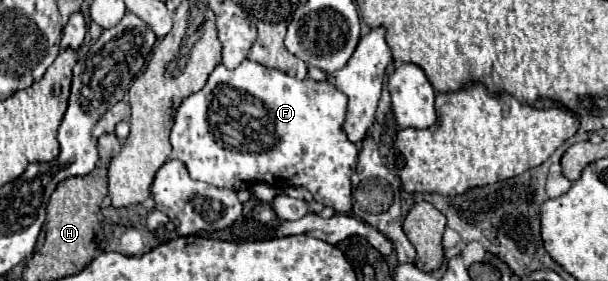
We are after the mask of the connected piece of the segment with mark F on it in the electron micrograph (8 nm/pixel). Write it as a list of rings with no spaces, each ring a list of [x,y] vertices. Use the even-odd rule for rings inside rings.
[[[250,59],[242,61],[236,69],[228,69],[220,63],[210,73],[206,85],[198,93],[186,97],[176,111],[176,121],[170,133],[174,157],[180,159],[186,169],[190,169],[192,179],[210,183],[214,187],[240,191],[258,181],[264,181],[272,187],[300,185],[306,187],[316,201],[332,207],[336,213],[350,213],[350,177],[356,171],[358,149],[342,131],[346,101],[346,95],[330,81],[314,81],[310,77],[300,81]]]

